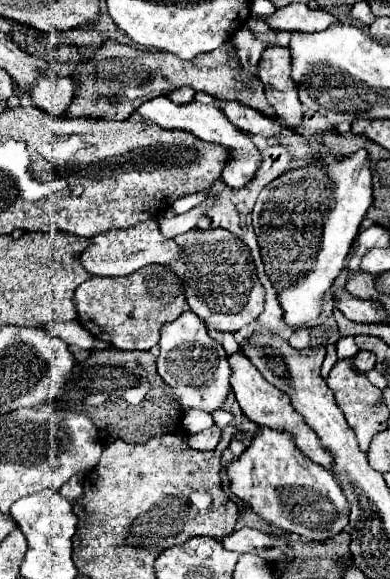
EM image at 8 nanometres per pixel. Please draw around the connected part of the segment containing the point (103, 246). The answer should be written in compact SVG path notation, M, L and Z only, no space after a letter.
M146 220L134 228L128 230L108 230L104 234L98 234L92 238L92 246L84 250L84 256L80 256L82 266L96 276L124 276L140 270L146 264L170 264L180 256L182 248L162 236L156 220Z

